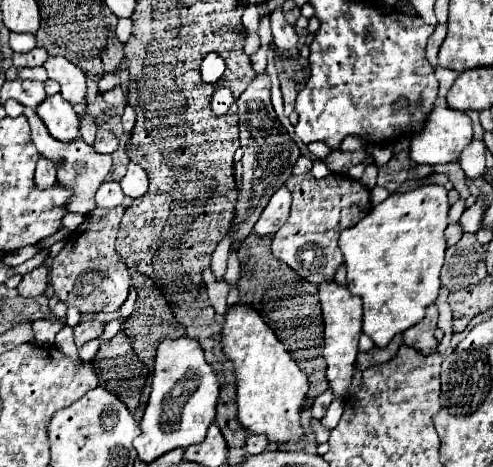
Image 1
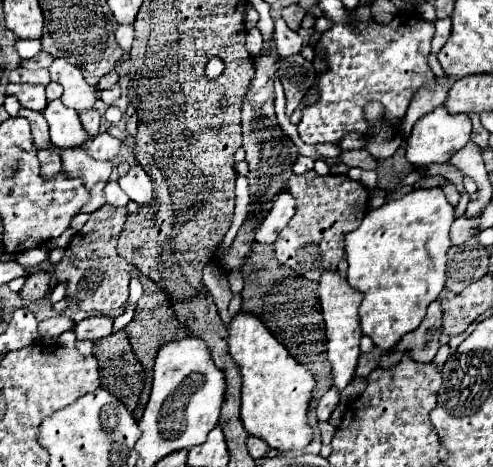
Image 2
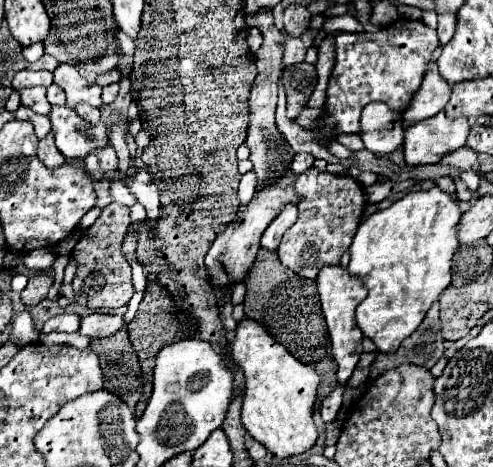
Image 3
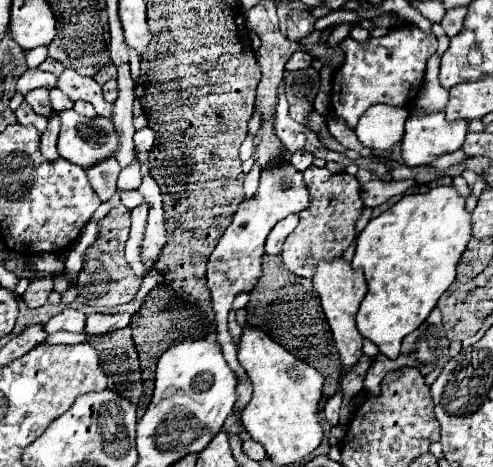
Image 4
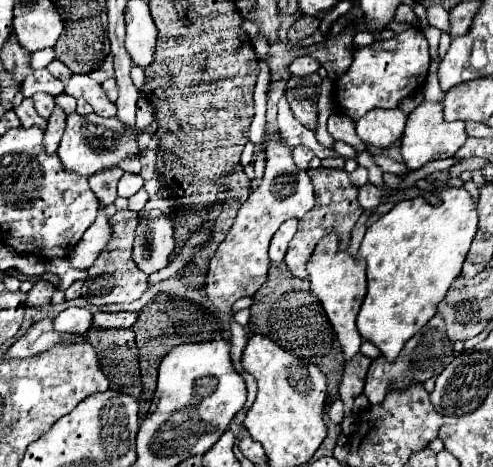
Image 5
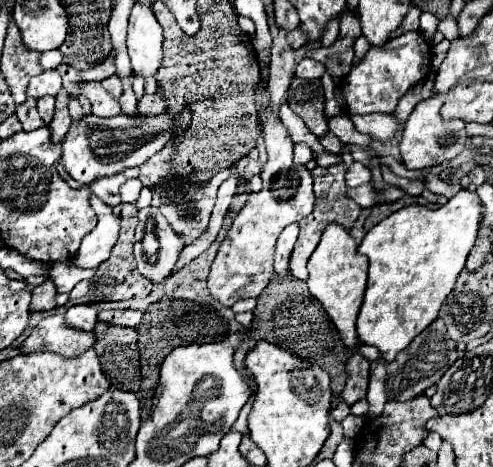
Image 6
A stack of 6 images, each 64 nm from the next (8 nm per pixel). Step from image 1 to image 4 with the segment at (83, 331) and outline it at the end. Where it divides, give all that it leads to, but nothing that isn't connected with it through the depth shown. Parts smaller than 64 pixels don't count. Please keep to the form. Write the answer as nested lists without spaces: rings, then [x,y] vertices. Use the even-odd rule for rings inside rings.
[[[90,314],[86,318],[84,332],[90,336],[102,336],[118,328],[126,328],[130,324],[130,318],[130,314]]]

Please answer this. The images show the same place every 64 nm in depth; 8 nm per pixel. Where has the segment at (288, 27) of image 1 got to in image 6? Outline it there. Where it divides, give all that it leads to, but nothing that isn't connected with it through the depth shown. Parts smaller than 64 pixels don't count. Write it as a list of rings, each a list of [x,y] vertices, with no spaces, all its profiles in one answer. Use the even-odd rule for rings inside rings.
[[[304,58],[296,64],[296,76],[298,78],[306,78],[306,80],[314,80],[314,78],[320,78],[324,74],[324,64],[312,60],[312,58]]]

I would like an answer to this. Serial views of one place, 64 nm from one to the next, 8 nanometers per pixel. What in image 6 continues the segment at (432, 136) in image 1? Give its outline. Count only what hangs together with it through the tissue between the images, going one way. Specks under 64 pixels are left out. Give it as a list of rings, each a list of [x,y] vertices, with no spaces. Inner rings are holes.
[[[440,96],[422,100],[420,104],[416,104],[410,118],[406,120],[404,134],[400,140],[400,154],[402,154],[402,162],[408,170],[422,170],[426,166],[452,160],[468,144],[464,122],[462,120],[444,120],[440,116],[440,106],[442,106]]]

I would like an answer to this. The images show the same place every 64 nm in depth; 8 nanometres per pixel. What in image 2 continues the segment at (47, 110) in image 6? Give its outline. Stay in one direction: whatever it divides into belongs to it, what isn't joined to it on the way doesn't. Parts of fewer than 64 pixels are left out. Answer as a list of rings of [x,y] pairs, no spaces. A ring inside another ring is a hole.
[[[10,82],[6,86],[6,96],[16,96],[24,108],[30,108],[36,112],[42,112],[44,104],[48,104],[44,86],[40,84],[12,84]]]

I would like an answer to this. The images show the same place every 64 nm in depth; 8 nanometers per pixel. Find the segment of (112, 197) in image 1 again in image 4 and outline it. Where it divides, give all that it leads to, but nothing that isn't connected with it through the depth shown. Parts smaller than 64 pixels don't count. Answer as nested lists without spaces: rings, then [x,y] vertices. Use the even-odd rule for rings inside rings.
[[[118,190],[118,194],[120,194],[122,204],[124,204],[126,208],[130,208],[130,210],[142,204],[142,198],[140,198],[138,190],[130,190],[130,192],[126,192],[126,190]]]

